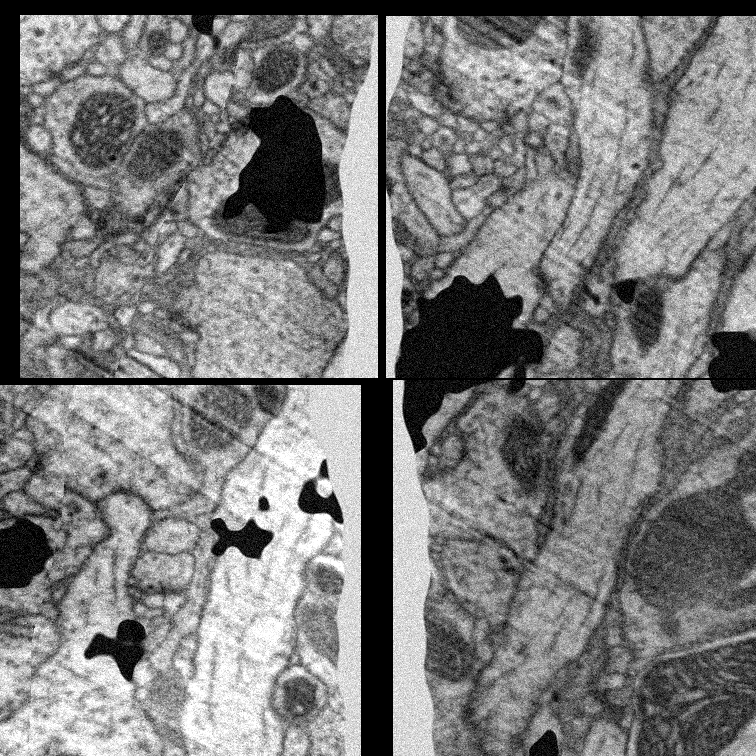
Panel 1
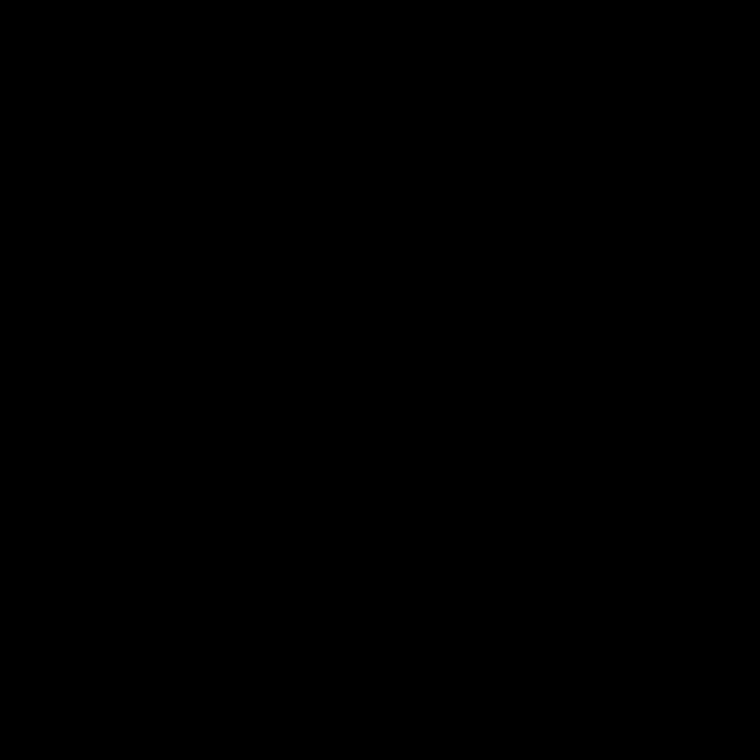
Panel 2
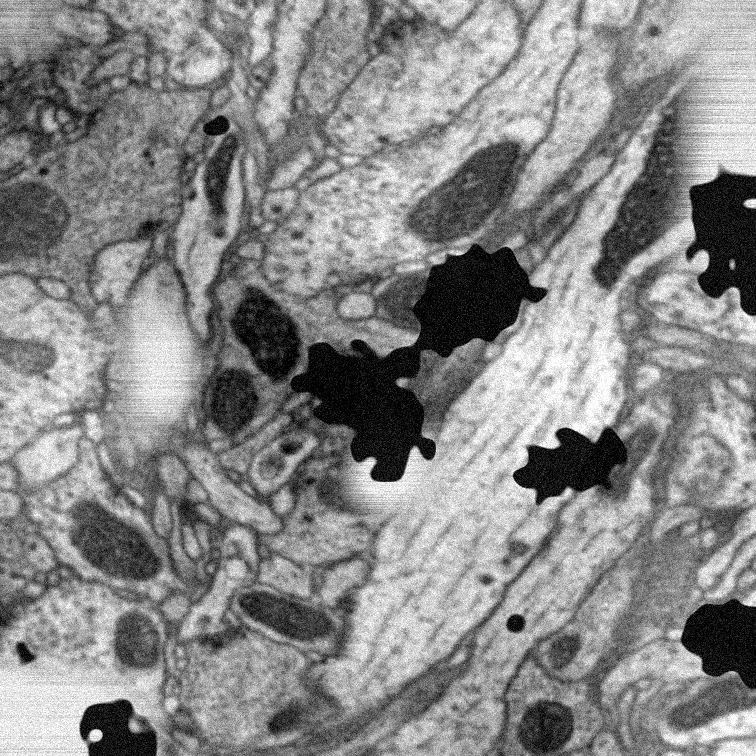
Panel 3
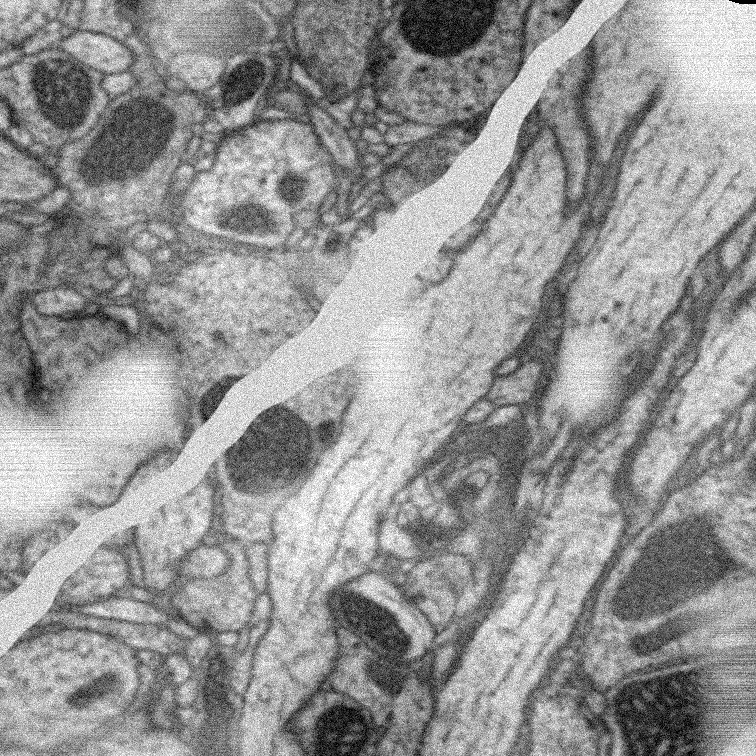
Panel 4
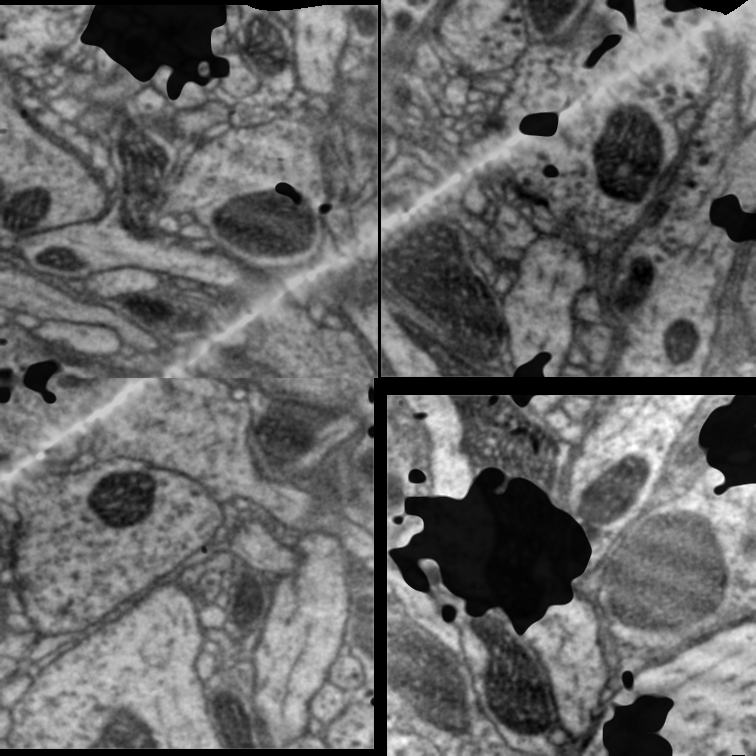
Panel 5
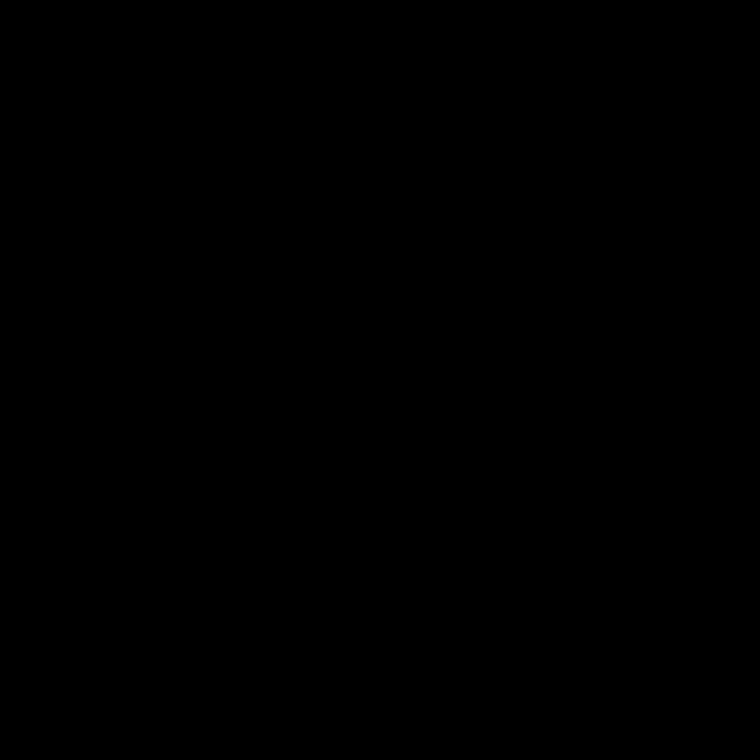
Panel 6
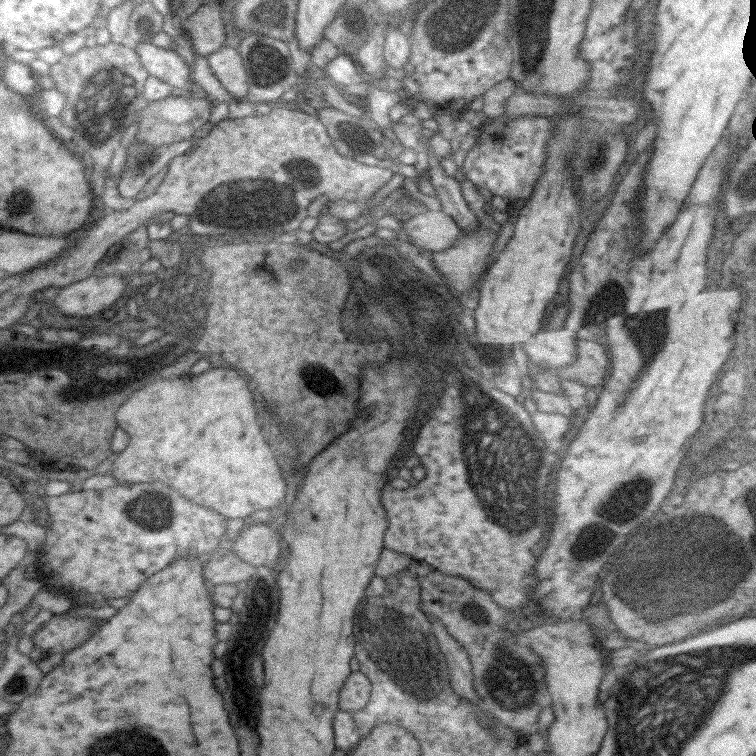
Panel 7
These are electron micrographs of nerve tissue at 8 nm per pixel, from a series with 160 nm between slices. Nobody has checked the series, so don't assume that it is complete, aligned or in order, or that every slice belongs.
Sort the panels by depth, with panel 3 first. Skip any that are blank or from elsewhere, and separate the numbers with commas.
3, 4, 1, 7, 5

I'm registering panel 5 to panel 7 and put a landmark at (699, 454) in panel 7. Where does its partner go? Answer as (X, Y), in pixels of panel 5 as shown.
(691, 446)

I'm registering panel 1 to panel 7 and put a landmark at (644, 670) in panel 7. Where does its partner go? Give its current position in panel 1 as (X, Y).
(664, 672)

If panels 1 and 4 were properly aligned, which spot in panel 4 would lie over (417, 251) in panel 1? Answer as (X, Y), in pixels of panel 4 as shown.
(351, 243)

